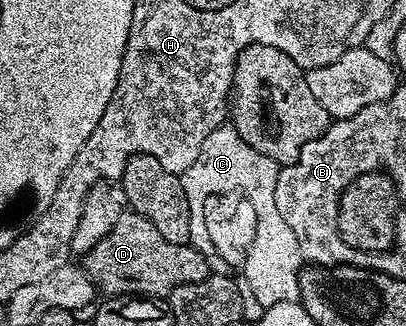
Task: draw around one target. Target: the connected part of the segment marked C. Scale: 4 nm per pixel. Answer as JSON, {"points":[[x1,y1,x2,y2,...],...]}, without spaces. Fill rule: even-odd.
{"points":[[222,125,203,141,203,149,199,149,199,157,181,176,183,193,187,193,187,205,194,217,202,214,202,208,213,194,240,192,253,203,257,214,257,232,253,248,253,267,243,267,243,283,248,294,264,309,276,303,291,303,300,296,299,281,303,269,303,260,299,241,295,241,295,233,285,231,287,221,281,223,277,219,279,209,275,209,275,181,279,165,271,161,271,157,263,157,232,125]]}

